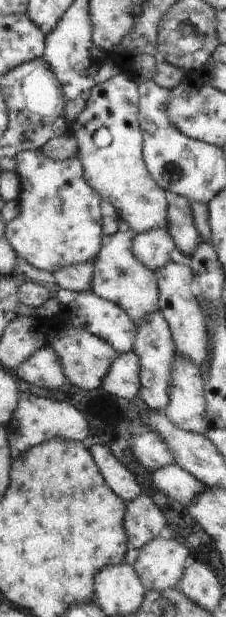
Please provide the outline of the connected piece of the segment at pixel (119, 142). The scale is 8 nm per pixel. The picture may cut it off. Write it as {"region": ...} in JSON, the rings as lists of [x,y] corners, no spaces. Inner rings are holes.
{"region":[[[125,74],[115,75],[91,89],[87,106],[70,126],[77,139],[77,159],[81,161],[87,185],[99,193],[100,199],[111,203],[132,234],[168,225],[166,192],[151,178],[143,159],[138,100],[137,82]]]}

